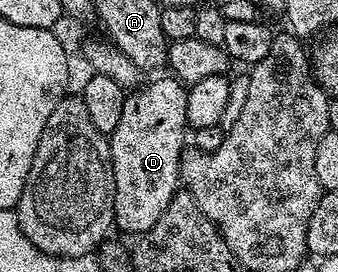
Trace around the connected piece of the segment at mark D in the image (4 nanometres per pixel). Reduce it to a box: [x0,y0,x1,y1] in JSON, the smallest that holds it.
[109,76,188,236]

